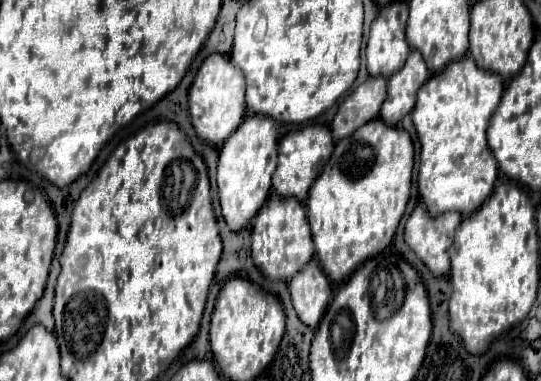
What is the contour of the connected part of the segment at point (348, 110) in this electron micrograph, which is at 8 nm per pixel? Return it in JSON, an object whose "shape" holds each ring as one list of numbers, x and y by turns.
{"shape":[[381,76,369,78,355,92,351,92,339,106,335,120,331,124,333,140,335,142,343,140,363,124,375,120,385,98,387,98,387,80]]}

